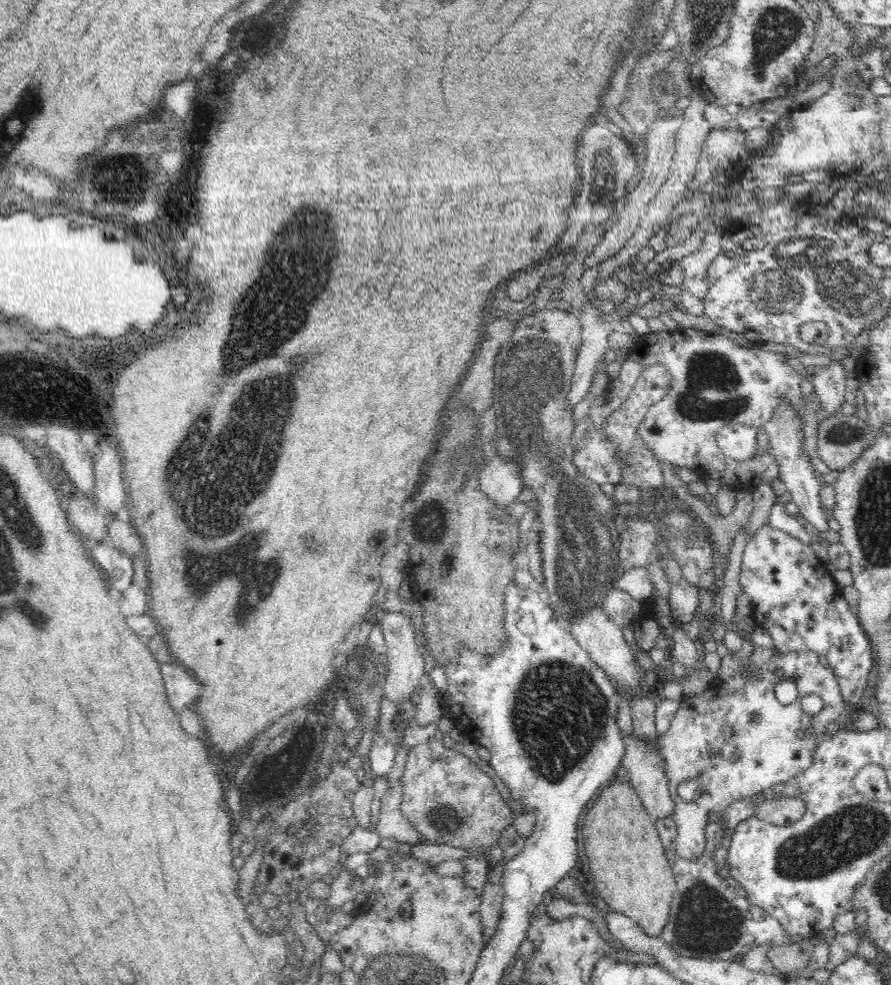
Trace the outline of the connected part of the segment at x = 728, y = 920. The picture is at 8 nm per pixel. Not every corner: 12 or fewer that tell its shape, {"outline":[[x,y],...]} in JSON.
{"outline":[[673,815],[654,823],[677,884],[660,934],[686,958],[741,962],[790,934],[716,871],[708,822],[697,862]]}

